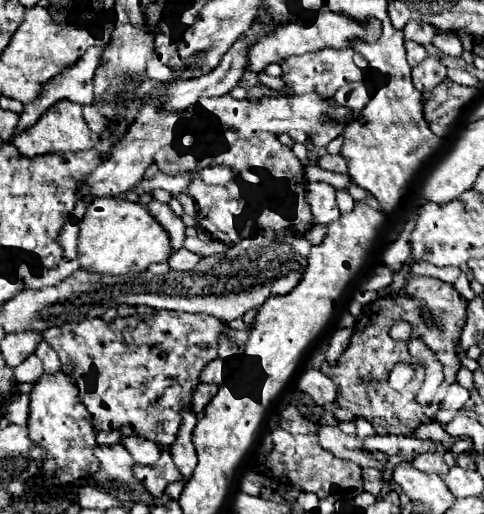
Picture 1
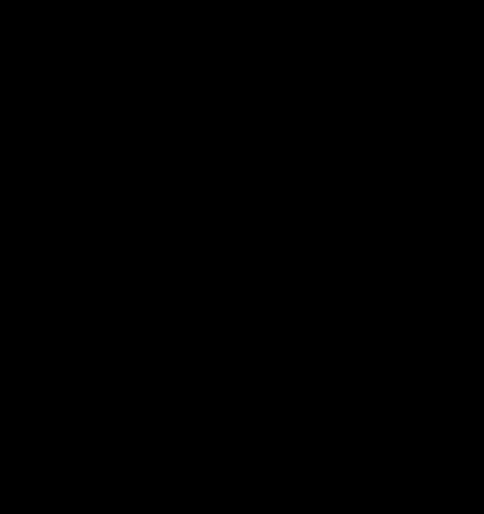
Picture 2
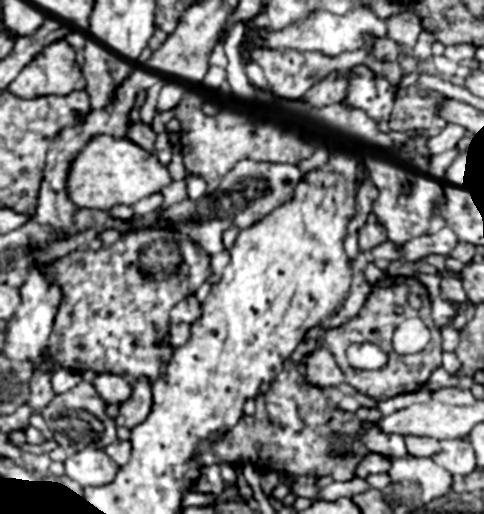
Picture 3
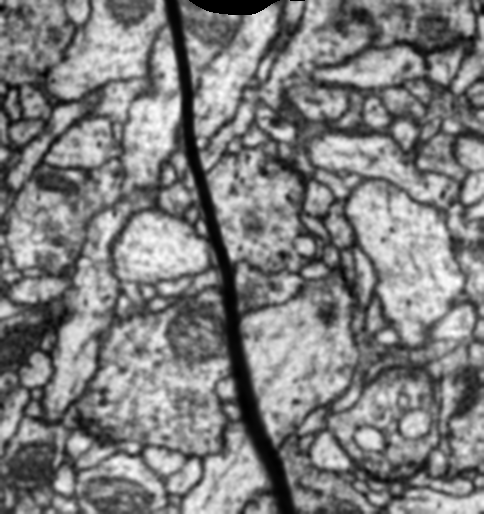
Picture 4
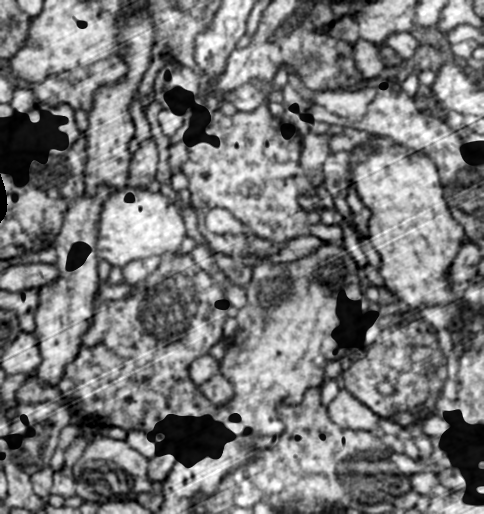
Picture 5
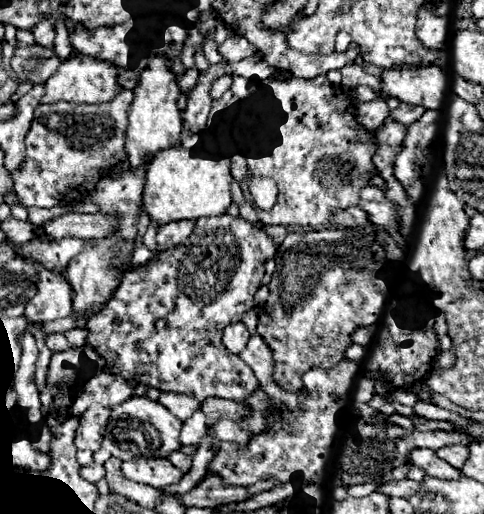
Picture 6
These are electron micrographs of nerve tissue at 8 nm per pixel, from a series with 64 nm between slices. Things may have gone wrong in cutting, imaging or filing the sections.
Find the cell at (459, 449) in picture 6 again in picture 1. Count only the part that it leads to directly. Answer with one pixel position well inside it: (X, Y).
(431, 462)

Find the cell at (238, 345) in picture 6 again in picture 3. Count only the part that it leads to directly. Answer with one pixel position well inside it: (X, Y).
(189, 310)

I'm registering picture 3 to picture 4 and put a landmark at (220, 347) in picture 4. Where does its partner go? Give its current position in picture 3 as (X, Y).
(181, 267)

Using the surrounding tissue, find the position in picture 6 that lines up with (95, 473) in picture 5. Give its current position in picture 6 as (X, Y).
(121, 429)

